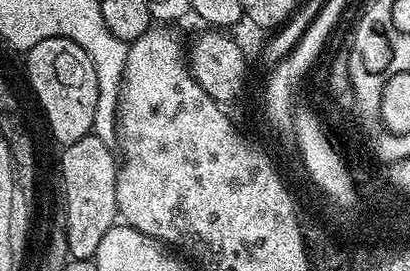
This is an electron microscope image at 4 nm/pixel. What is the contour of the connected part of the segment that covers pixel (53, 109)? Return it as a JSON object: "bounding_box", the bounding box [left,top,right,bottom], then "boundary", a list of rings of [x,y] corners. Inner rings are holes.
{"bounding_box":[23,37,99,146],"boundary":[[[62,37],[43,39],[39,43],[35,43],[35,47],[27,50],[23,69],[26,74],[29,72],[28,88],[36,94],[40,94],[43,107],[49,109],[49,133],[53,141],[54,139],[58,141],[58,146],[70,145],[92,134],[95,111],[99,103],[99,79],[95,71],[95,63],[91,63],[87,51],[83,51],[83,47],[79,47],[79,43]]]}

